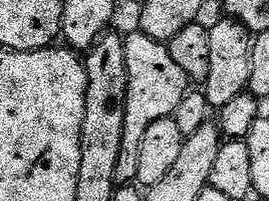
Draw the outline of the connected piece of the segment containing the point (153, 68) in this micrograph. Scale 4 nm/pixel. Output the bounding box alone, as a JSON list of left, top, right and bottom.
[121,30,189,166]

